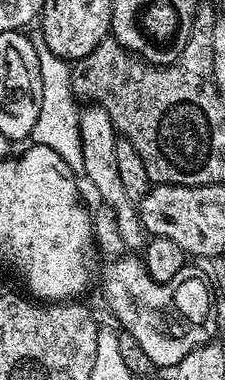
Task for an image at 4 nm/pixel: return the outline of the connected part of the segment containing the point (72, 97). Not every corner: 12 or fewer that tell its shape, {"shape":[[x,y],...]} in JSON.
{"shape":[[29,37],[40,57],[40,112],[31,142],[85,174],[71,66]]}

